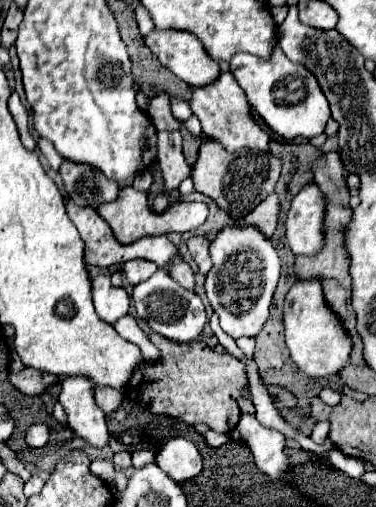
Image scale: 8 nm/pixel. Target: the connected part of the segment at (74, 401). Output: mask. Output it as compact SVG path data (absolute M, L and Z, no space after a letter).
M63 380L59 402L67 414L69 428L93 448L109 446L105 414L93 400L93 388L85 380Z

